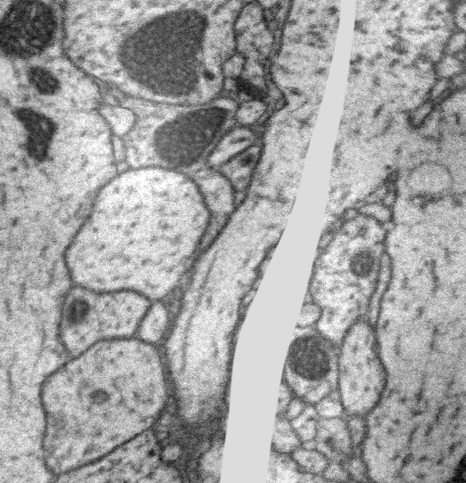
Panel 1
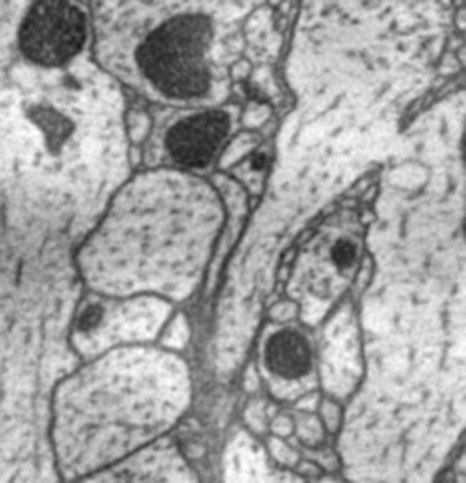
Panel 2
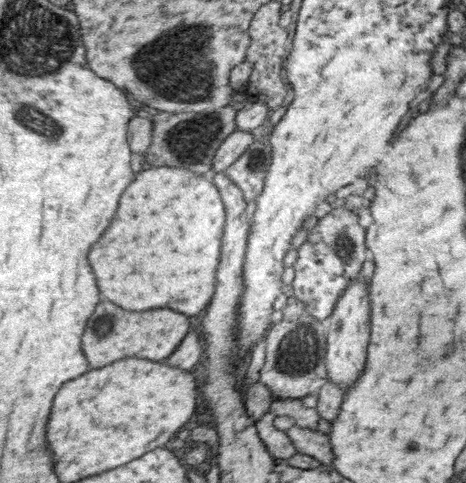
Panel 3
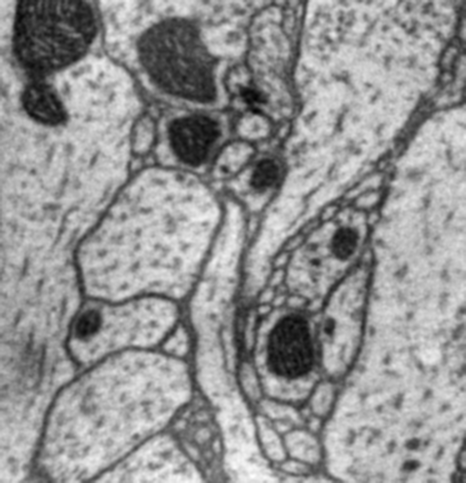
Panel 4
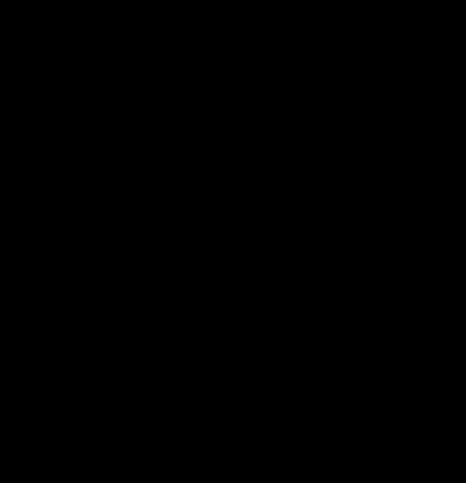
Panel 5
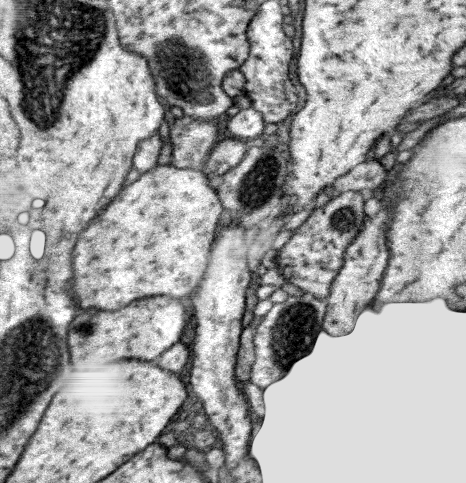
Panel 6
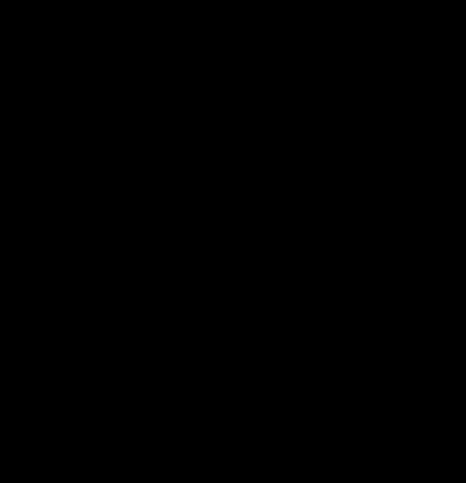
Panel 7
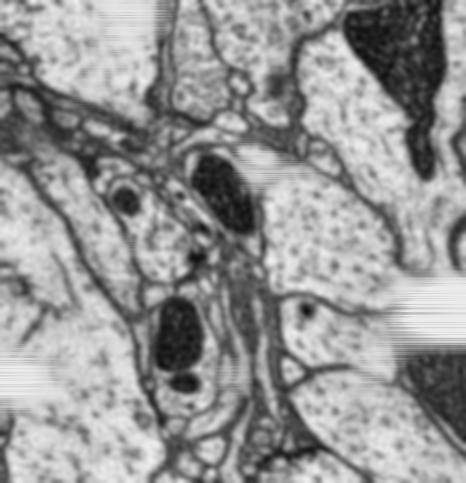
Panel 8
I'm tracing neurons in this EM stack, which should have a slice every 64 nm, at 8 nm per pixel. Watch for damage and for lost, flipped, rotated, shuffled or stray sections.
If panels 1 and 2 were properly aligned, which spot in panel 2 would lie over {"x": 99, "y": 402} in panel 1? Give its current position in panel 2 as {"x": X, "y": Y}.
{"x": 115, "y": 404}

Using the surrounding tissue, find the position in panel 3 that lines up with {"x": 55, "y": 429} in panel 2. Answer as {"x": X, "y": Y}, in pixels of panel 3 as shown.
{"x": 58, "y": 424}

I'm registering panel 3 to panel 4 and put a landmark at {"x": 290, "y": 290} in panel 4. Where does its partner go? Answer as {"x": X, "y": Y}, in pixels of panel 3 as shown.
{"x": 299, "y": 291}

